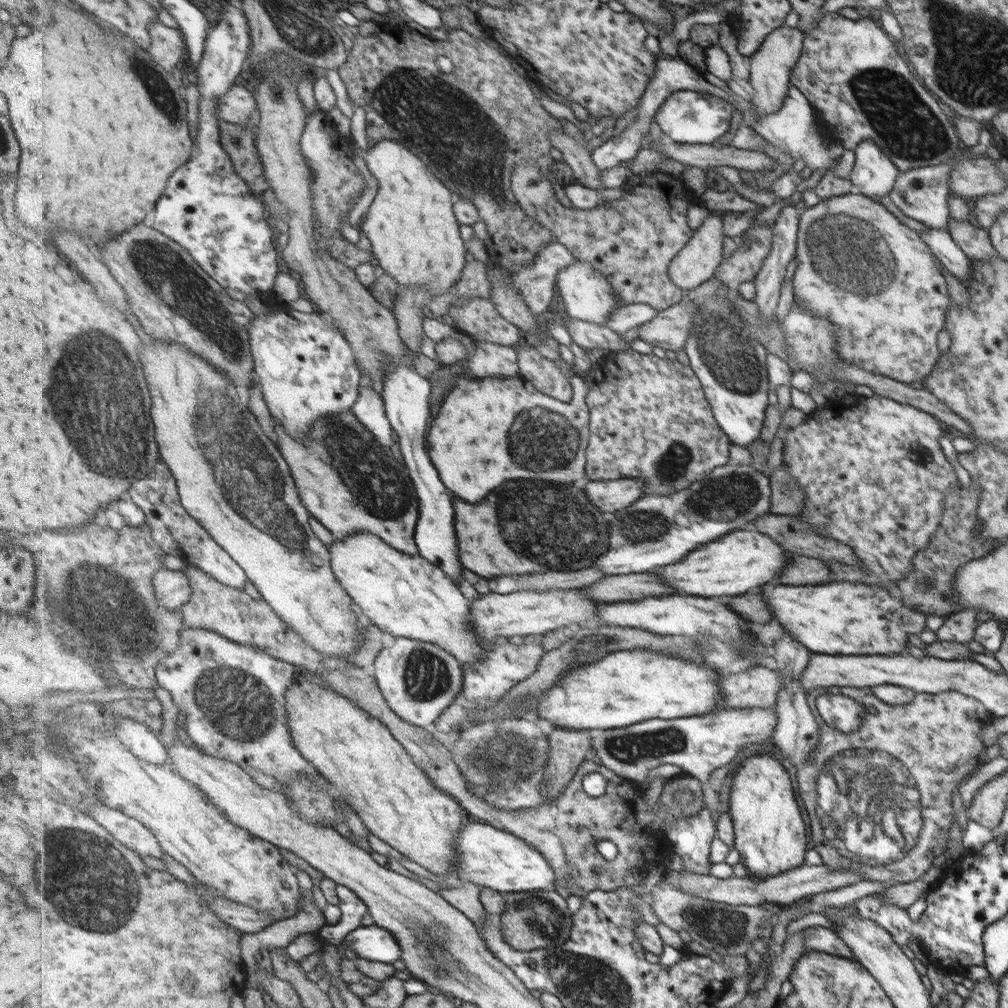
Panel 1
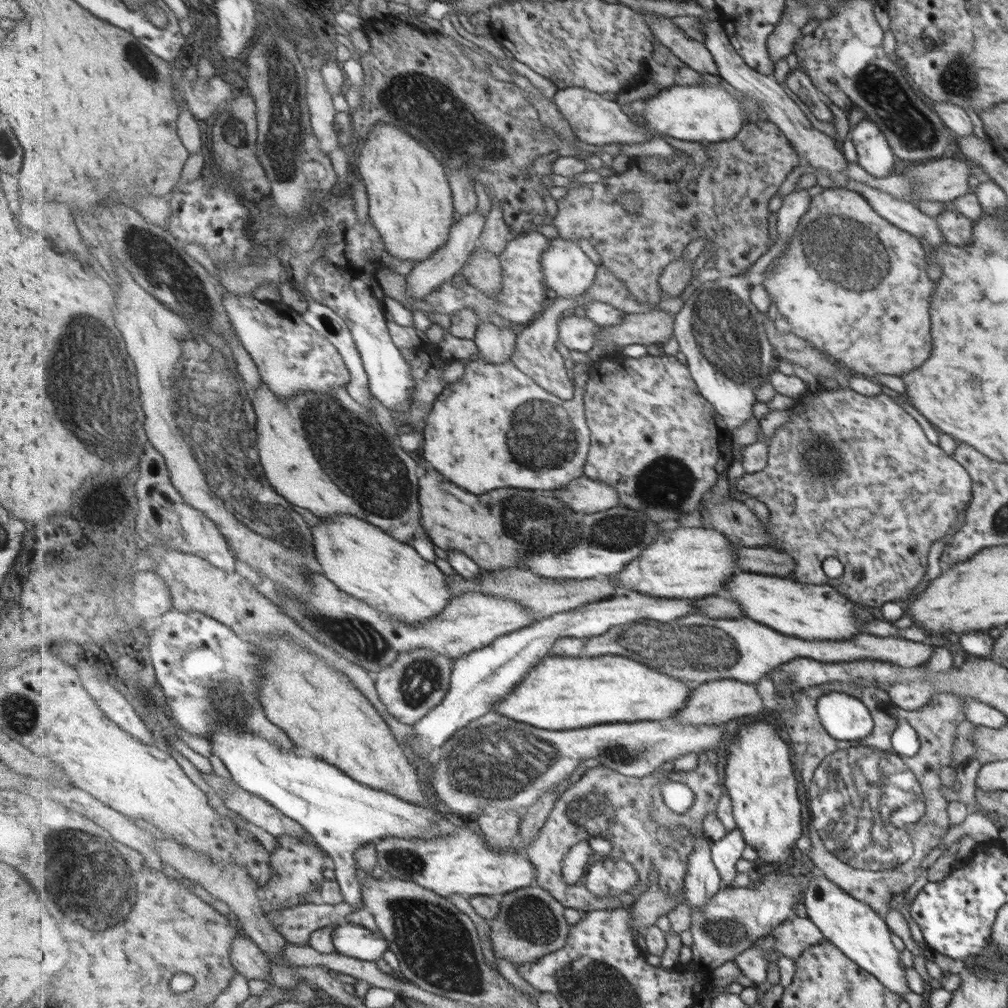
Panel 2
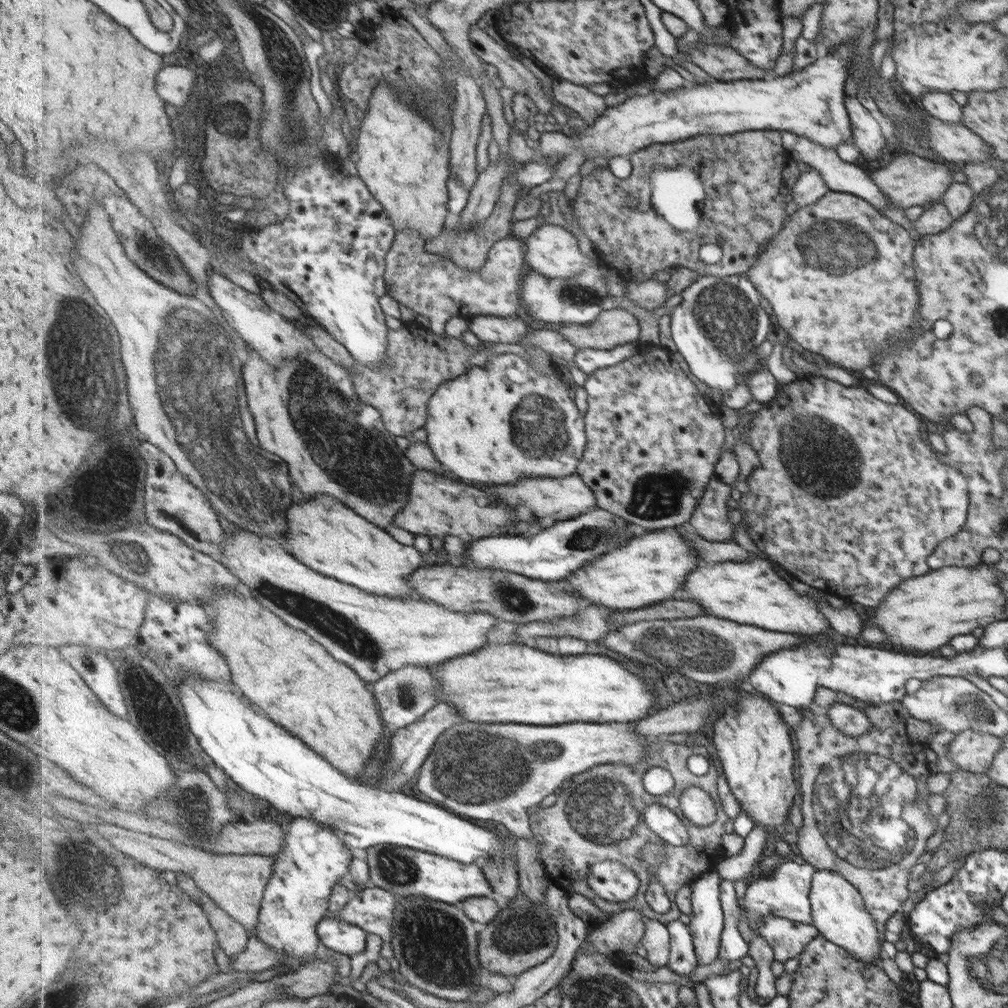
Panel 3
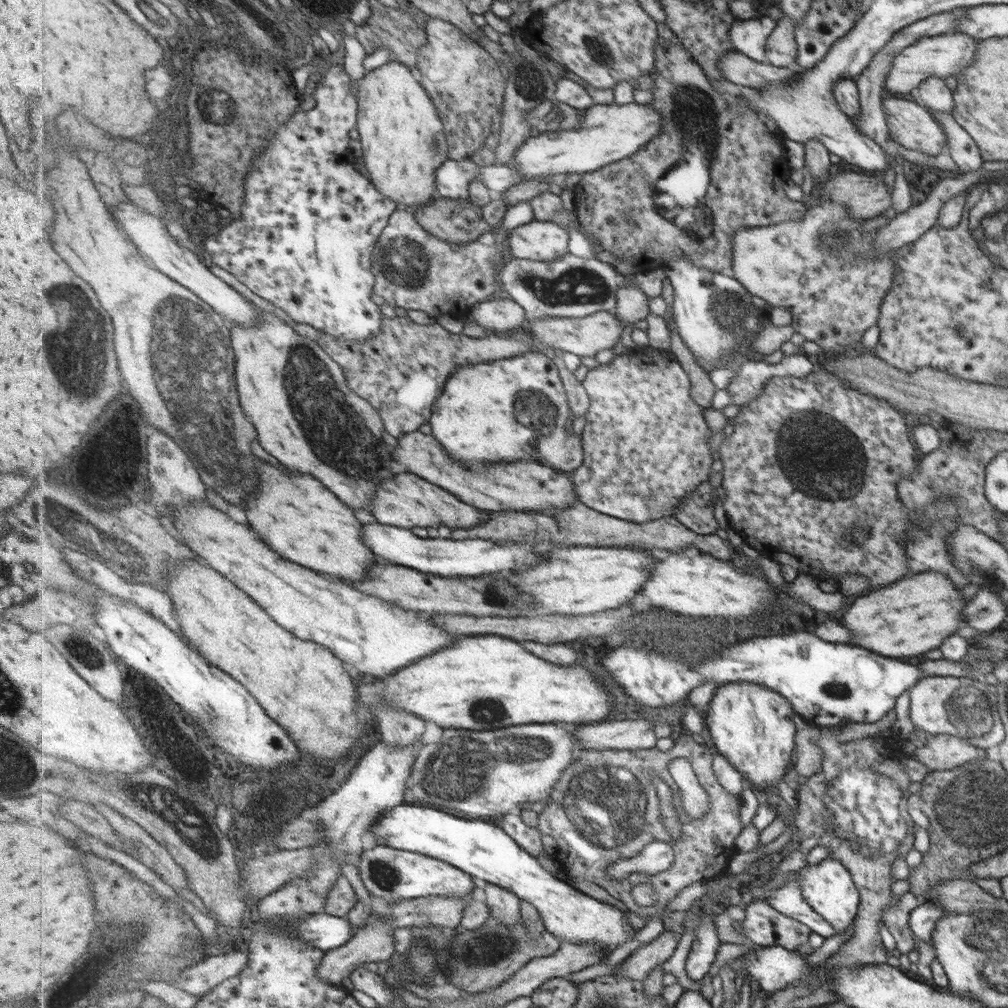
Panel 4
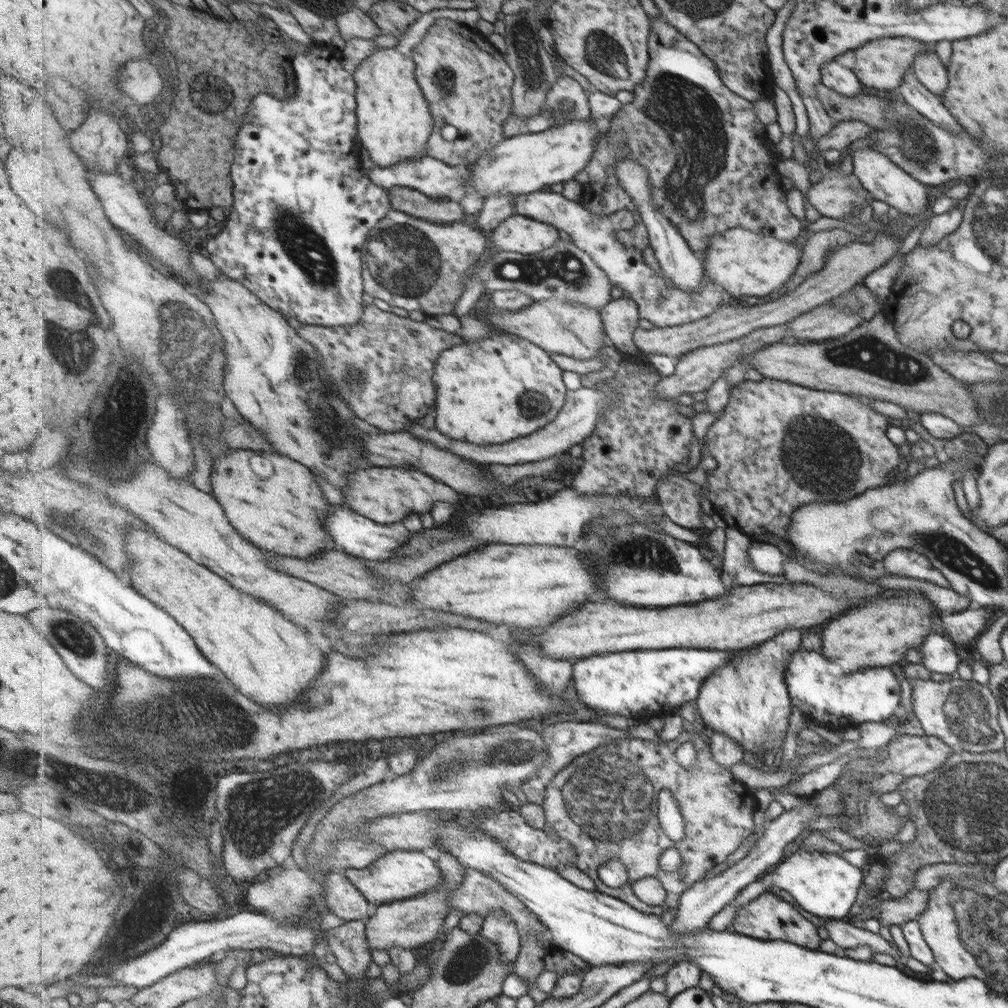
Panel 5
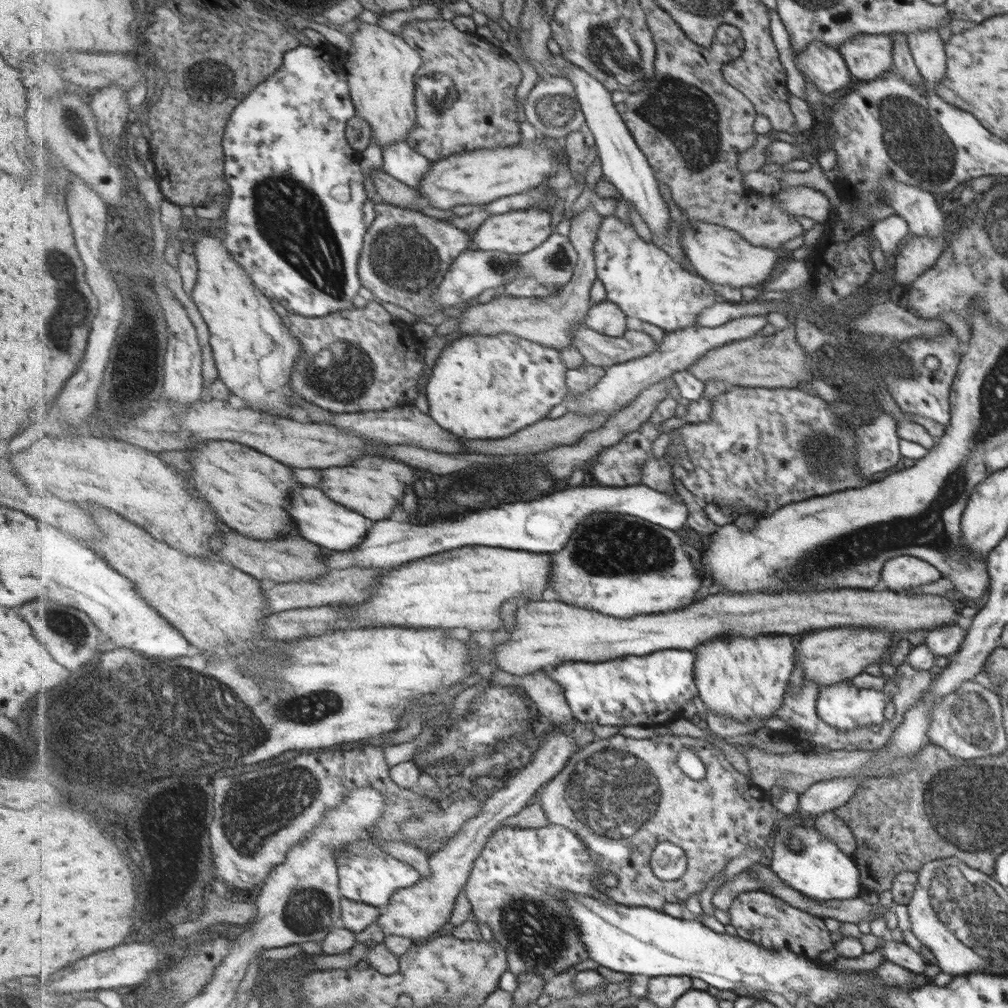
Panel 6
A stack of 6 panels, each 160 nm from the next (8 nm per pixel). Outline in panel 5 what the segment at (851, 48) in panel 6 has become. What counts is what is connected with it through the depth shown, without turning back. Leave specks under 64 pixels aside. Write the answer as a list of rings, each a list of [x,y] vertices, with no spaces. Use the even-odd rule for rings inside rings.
[[[882,37],[864,43],[853,49],[853,66],[851,71],[859,83],[878,91],[891,91],[899,87],[907,72],[912,71],[913,59],[921,51],[933,51],[934,43],[921,42],[907,37]]]

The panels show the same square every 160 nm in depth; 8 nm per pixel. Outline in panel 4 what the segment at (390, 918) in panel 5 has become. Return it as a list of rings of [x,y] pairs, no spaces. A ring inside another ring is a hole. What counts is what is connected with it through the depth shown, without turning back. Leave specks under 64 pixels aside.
[[[379,919],[358,929],[355,936],[345,945],[326,953],[319,964],[318,972],[324,981],[341,985],[341,980],[351,976],[352,972],[366,962],[387,961],[395,952],[395,929],[389,921]]]

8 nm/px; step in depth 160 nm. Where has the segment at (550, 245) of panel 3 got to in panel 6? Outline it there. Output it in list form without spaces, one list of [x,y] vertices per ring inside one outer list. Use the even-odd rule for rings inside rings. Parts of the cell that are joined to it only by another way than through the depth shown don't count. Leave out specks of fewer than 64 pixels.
[[[529,208],[529,210],[491,215],[481,228],[472,232],[472,242],[474,248],[479,250],[521,255],[540,247],[553,233],[551,212]]]

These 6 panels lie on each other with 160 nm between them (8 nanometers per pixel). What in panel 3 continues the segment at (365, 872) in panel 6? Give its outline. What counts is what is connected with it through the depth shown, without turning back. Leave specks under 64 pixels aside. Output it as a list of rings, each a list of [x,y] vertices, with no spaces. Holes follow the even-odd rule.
[[[381,845],[366,850],[370,868],[371,885],[396,896],[425,896],[449,904],[485,897],[493,891],[481,864],[463,864],[444,856],[417,851],[397,845]]]

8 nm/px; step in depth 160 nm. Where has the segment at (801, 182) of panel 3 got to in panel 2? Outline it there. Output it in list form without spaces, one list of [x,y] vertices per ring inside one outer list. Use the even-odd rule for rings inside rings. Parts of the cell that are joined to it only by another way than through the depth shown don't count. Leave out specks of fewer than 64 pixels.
[[[793,189],[789,194],[782,197],[781,206],[775,212],[775,228],[776,232],[779,233],[777,236],[784,244],[784,248],[797,228],[799,218],[807,211],[810,199],[807,189]]]

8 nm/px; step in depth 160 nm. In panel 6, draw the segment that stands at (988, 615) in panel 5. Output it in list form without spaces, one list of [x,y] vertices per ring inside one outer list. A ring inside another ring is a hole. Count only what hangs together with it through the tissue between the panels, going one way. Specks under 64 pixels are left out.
[[[961,621],[959,624],[955,622],[947,625],[947,627],[931,629],[925,636],[924,645],[931,654],[949,657],[956,652],[961,642],[963,642],[967,625],[967,622]]]

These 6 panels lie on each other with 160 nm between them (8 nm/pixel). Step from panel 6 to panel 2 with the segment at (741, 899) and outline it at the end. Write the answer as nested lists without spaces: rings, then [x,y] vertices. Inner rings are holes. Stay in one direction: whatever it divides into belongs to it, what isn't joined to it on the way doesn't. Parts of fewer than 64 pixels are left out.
[[[807,916],[785,919],[770,930],[770,935],[774,940],[772,950],[791,960],[797,959],[807,947],[825,941],[823,933]]]

